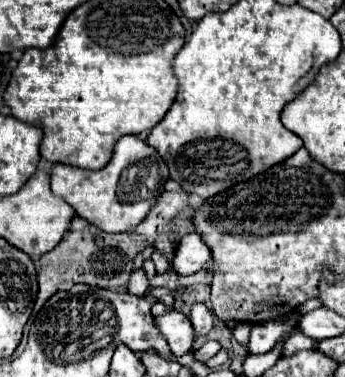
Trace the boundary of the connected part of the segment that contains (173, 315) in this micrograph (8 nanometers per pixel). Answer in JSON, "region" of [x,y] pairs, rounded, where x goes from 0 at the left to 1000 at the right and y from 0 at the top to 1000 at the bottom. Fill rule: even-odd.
{"region":[[[490,822],[472,838],[455,838],[449,854],[455,854],[461,881],[484,902],[490,928],[507,944],[525,944],[525,939],[536,939],[536,934],[554,928],[559,870],[554,870],[554,854],[542,849],[536,833],[525,833],[513,822]]]}

